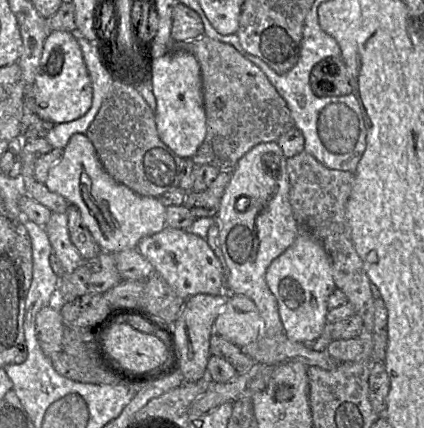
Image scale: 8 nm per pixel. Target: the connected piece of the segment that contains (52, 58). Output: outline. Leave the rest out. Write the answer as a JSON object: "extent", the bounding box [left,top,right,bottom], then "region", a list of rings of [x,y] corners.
{"extent":[34,30,92,123],"region":[[[54,30],[47,36],[34,79],[39,113],[53,123],[66,123],[84,116],[92,104],[92,83],[81,48],[73,33]]]}

